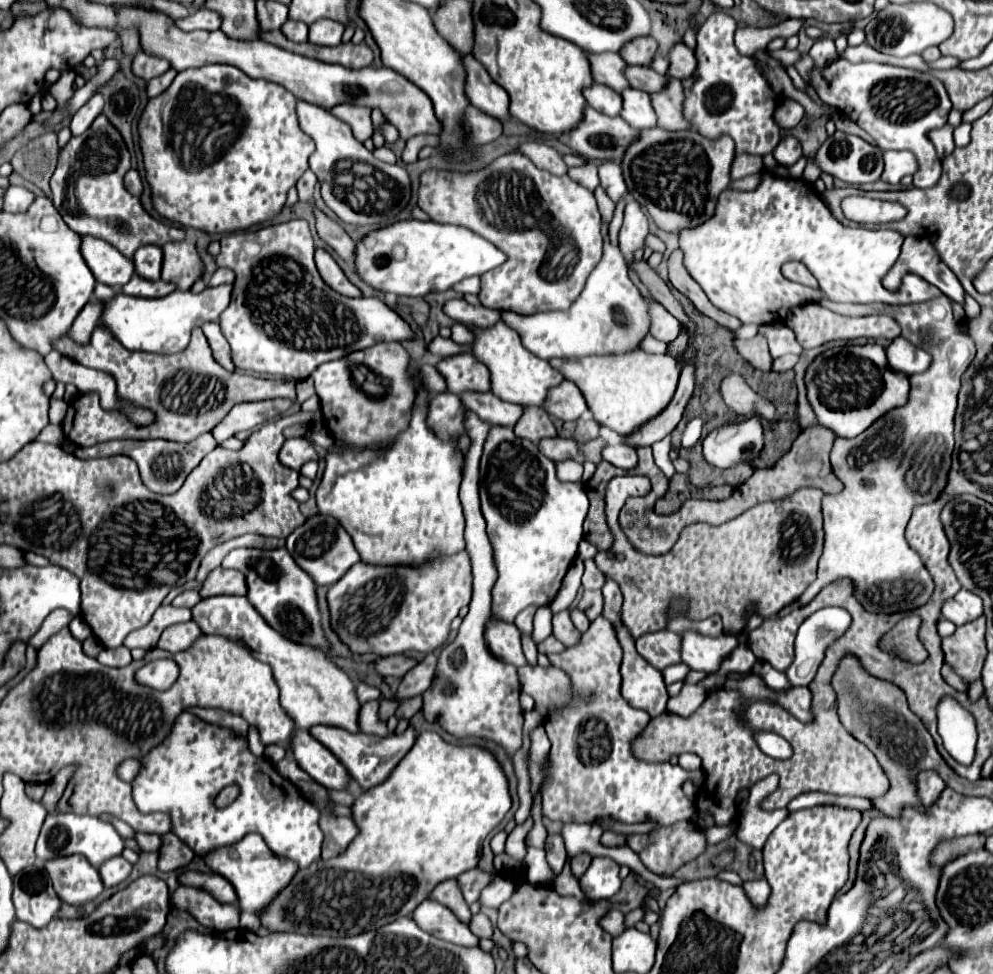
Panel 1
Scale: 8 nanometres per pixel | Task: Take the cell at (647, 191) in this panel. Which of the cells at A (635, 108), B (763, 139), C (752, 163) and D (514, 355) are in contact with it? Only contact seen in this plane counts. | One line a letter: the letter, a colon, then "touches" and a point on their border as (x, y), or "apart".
A: touches (648, 128)
B: touches (717, 137)
C: touches (731, 167)
D: apart

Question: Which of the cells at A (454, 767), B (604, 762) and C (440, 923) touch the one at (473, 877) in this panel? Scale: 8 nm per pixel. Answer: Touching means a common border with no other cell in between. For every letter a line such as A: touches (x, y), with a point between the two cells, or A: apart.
A: touches (466, 870)
B: apart
C: apart

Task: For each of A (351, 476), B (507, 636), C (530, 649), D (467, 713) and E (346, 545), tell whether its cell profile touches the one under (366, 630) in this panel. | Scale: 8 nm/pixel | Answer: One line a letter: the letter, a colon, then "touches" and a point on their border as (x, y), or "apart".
A: touches (410, 565)
B: apart
C: apart
D: touches (471, 575)
E: touches (343, 574)

